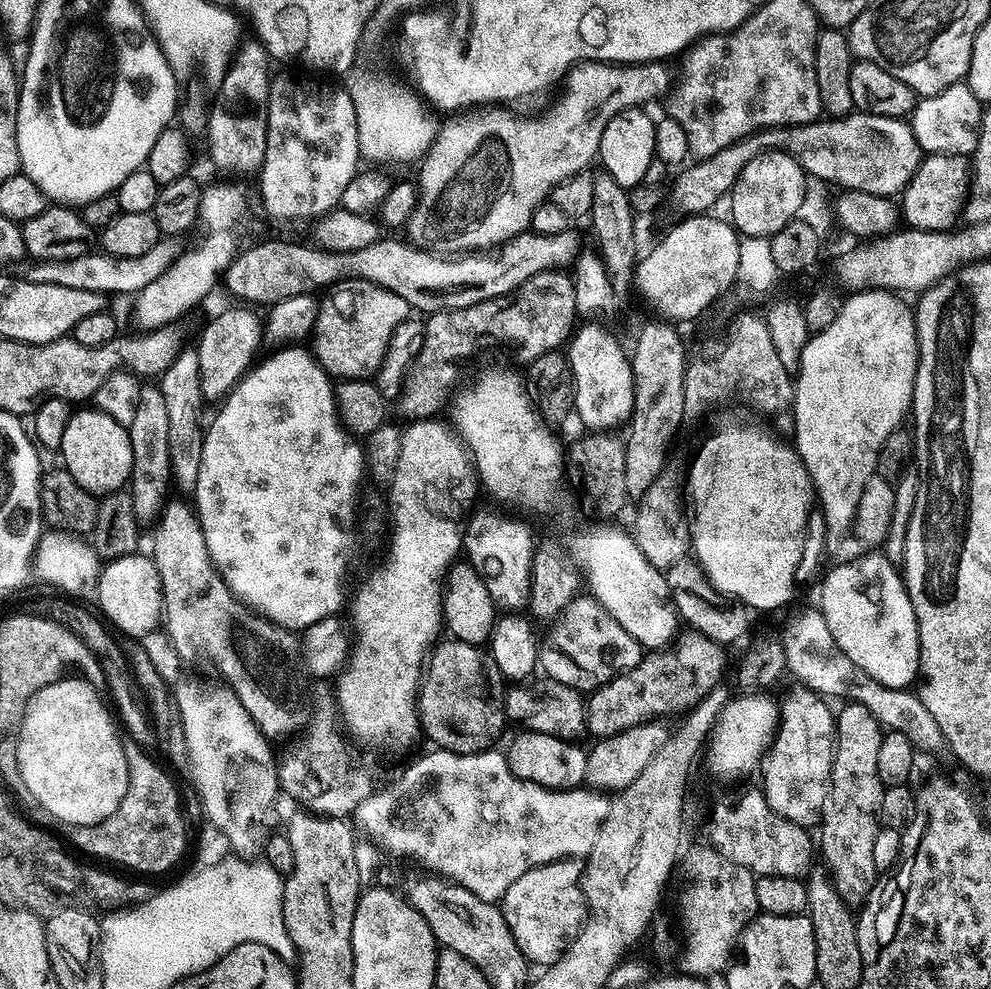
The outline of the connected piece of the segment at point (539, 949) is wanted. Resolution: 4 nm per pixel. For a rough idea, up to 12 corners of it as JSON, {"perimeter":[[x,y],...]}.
{"perimeter":[[579,859],[526,870],[498,904],[533,965],[586,919]]}

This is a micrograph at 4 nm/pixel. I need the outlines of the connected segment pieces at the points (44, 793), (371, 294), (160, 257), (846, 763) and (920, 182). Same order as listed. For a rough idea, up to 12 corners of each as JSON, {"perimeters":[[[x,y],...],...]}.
{"perimeters":[[[84,679],[29,697],[17,760],[61,825],[128,789],[124,740]],[[365,280],[323,296],[312,355],[337,381],[375,377],[406,298]],[[163,235],[140,256],[39,261],[39,284],[135,295],[188,249]],[[853,702],[834,716],[818,852],[849,906],[878,884],[885,729]],[[925,155],[902,193],[903,223],[955,229],[968,201],[968,156]]]}

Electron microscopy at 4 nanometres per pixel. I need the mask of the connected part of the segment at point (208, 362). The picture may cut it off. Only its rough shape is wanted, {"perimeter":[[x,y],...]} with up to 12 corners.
{"perimeter":[[248,306],[220,312],[195,345],[205,401],[253,367],[262,320]]}

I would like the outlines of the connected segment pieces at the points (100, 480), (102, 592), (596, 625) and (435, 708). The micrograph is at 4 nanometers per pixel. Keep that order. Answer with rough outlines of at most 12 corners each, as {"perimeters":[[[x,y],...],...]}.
{"perimeters":[[[95,406],[73,411],[58,455],[103,498],[132,475],[127,427]],[[133,554],[101,567],[94,596],[117,633],[161,627],[156,561]],[[580,594],[538,644],[543,675],[588,694],[640,643]],[[431,653],[420,725],[439,748],[489,751],[508,719],[491,653]]]}

